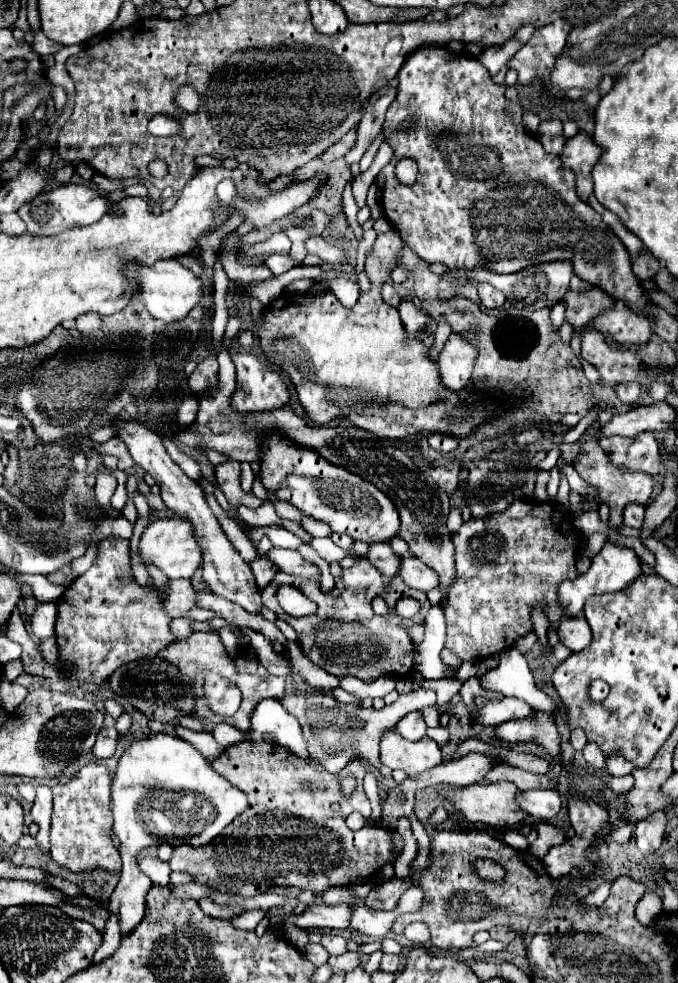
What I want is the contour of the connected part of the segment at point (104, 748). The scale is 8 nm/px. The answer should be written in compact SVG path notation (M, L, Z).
M108 727L108 729L102 729L98 733L98 739L96 739L96 745L92 749L92 755L102 761L102 759L108 759L114 755L116 751L116 743L118 743L118 733L116 733L116 727Z

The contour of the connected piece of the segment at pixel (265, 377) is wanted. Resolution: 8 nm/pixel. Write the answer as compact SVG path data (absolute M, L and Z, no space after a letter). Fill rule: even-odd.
M232 353L236 363L236 391L232 395L232 407L240 413L272 411L288 403L290 391L286 389L280 373L272 371L254 353Z

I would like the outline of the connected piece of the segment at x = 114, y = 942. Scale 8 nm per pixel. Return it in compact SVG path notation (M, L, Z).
M108 919L106 923L106 929L102 933L102 945L98 947L98 951L94 953L94 959L92 963L98 965L100 961L108 959L120 945L120 931L116 931L116 919Z

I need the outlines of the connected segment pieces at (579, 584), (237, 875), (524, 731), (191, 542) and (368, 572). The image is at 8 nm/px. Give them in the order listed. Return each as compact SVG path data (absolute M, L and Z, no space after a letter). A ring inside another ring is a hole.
M606 541L606 545L594 557L590 569L584 575L580 575L574 581L560 583L560 587L558 587L560 601L558 603L564 609L566 617L576 617L576 615L580 615L580 611L584 609L584 603L590 597L594 597L594 595L606 595L606 593L612 593L612 591L620 591L632 579L636 579L636 575L640 575L640 559L638 559L638 555L632 549L624 549L624 547L618 547L618 545L610 543L610 541Z
M240 741L224 749L224 753L212 761L212 769L244 791L250 805L212 843L202 847L182 845L182 853L172 853L168 861L170 869L190 873L200 885L244 897L254 897L274 887L298 887L318 893L358 877L374 877L390 857L392 833L388 829L364 825L364 829L352 831L346 827L346 817L352 811L360 811L366 819L372 811L362 787L366 773L362 763L348 763L348 767L340 771L342 775L352 773L358 779L352 797L340 793L340 773L332 775L322 765L308 765L302 757L292 755L292 751L278 743ZM318 787L336 789L340 809L330 815L302 813L300 817L302 801L308 799L308 791ZM300 831L308 831L312 839L300 839Z
M536 711L524 721L506 721L494 727L494 737L506 743L536 743L548 751L548 755L560 755L560 735L554 719Z
M168 517L168 519L156 519L144 529L138 543L138 557L140 557L140 565L146 569L156 567L162 573L166 573L170 579L178 579L178 577L190 579L200 565L202 549L194 539L192 525L188 523L188 519Z
M366 559L356 563L350 569L344 569L344 575L336 581L330 593L322 593L318 579L302 579L292 575L276 575L270 585L266 585L260 595L266 607L270 607L280 617L286 617L290 625L296 629L300 637L300 647L304 655L324 671L346 677L356 675L362 681L370 681L376 675L398 673L406 675L412 669L414 659L414 643L408 637L408 627L416 619L400 619L396 615L376 615L370 607L370 599L374 595L384 595L384 583L396 583L394 577L384 577L376 567L372 567ZM280 585L294 585L300 589L310 601L318 605L318 611L296 619L290 617L278 603L276 591Z

